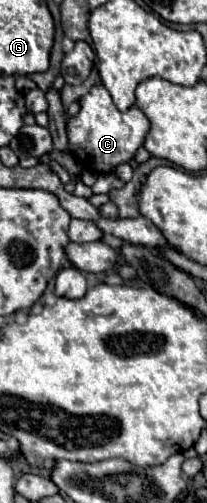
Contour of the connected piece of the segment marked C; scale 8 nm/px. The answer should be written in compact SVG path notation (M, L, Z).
M93 85L89 93L81 97L81 111L75 117L67 119L69 151L85 169L97 175L113 173L119 163L131 161L135 151L143 145L147 133L149 119L143 115L143 111L137 107L119 111L103 85Z

